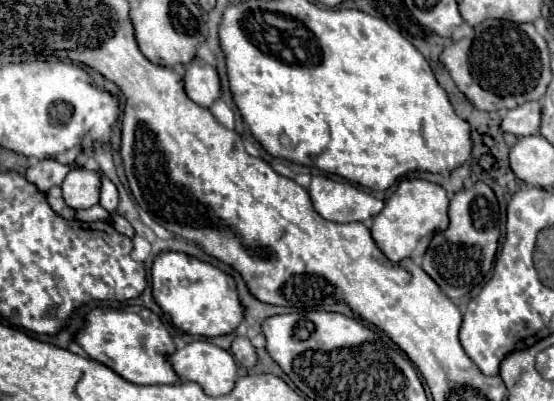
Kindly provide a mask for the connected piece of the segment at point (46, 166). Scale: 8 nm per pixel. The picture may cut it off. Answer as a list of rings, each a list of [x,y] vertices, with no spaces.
[[[38,160],[34,162],[28,172],[26,172],[26,178],[38,186],[40,192],[46,192],[50,190],[52,186],[58,186],[62,184],[64,176],[70,172],[72,166],[66,166],[66,164],[60,164],[56,160]]]

